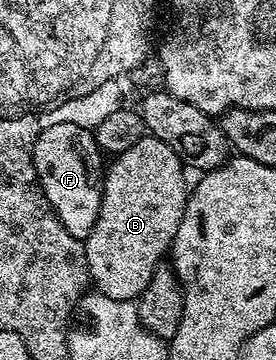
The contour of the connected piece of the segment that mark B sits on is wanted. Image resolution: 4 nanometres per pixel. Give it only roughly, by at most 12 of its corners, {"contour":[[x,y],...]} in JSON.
{"contour":[[165,141],[110,160],[85,240],[94,290],[135,301],[189,194]]}

